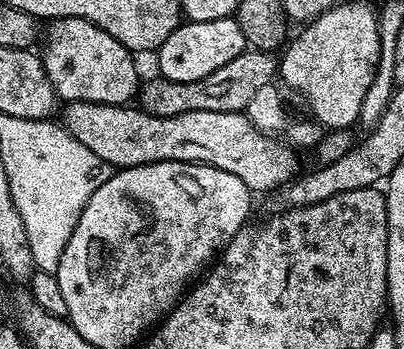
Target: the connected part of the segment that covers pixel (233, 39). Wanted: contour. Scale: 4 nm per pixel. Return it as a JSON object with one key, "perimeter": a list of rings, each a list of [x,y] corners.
{"perimeter":[[[235,17],[201,22],[185,21],[172,30],[170,36],[166,36],[160,49],[155,51],[154,58],[160,65],[159,77],[171,82],[189,82],[202,80],[202,76],[210,76],[210,72],[218,72],[222,64],[230,64],[230,60],[234,60],[234,56],[245,49],[242,28],[238,28]]]}

